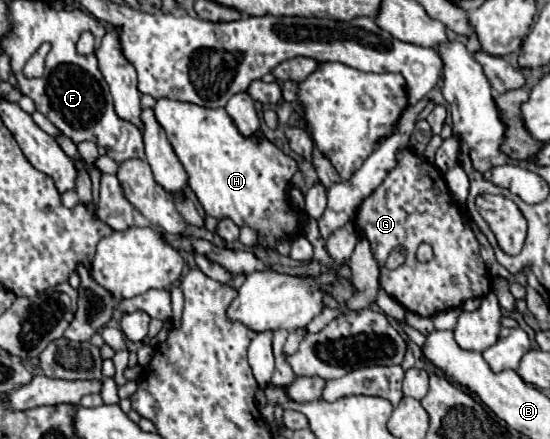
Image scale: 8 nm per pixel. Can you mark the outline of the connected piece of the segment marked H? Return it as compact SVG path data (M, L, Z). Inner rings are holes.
M158 99L154 113L158 123L164 127L168 141L172 143L180 163L188 173L188 187L196 193L206 215L212 215L218 219L228 217L238 227L244 227L244 225L250 227L258 235L256 247L262 247L262 249L274 249L274 245L280 239L292 241L300 237L306 223L306 213L292 207L286 197L290 179L298 171L298 163L286 153L282 153L274 143L270 143L262 131L246 137L238 131L234 119L224 109L206 109L194 103L182 103L172 99Z

